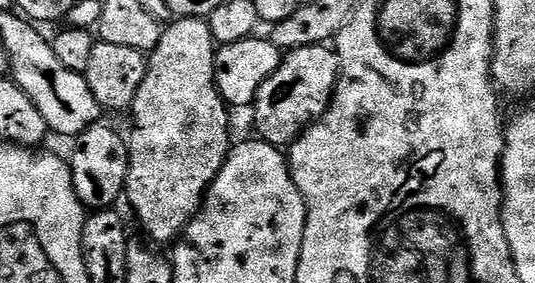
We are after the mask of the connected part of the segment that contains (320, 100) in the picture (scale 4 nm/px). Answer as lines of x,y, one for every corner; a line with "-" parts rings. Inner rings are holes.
310,45
300,49
292,49
280,60
277,71
261,83
261,91
257,91
253,112
255,112
255,129
262,140
276,147
290,146
310,125
321,120
331,106
331,98
335,96
335,86
339,84
341,62
339,54
327,45

